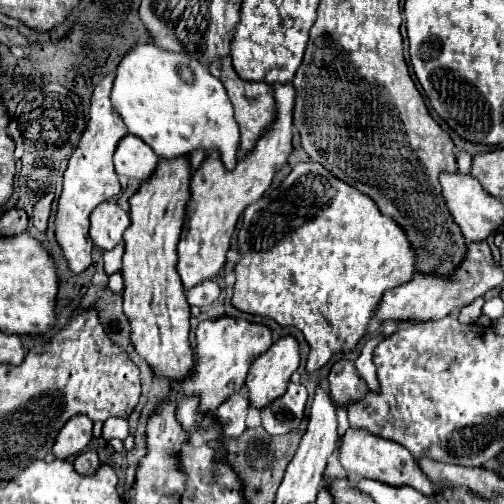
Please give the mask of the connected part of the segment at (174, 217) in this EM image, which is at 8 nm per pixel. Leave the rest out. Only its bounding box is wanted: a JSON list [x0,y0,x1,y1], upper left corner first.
[104,156,195,384]

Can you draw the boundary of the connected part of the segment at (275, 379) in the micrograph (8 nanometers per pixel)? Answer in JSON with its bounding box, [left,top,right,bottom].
[245,336,299,408]

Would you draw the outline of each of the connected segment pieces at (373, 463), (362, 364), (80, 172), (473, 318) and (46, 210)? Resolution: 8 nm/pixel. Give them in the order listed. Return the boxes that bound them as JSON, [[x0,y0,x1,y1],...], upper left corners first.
[[337,428,437,496],[355,334,385,392],[55,76,127,274],[459,298,485,324],[33,194,53,232]]

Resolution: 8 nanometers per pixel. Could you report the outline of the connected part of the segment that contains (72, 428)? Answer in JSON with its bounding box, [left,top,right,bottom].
[53,416,93,458]

